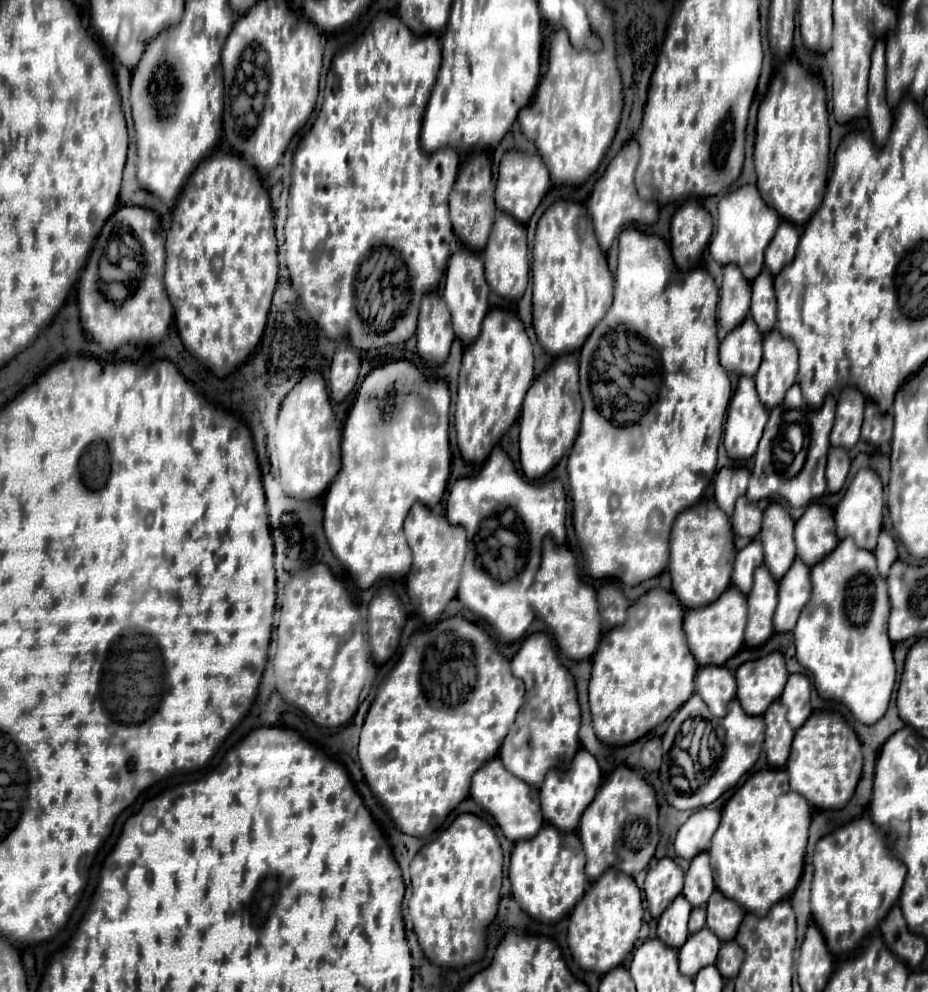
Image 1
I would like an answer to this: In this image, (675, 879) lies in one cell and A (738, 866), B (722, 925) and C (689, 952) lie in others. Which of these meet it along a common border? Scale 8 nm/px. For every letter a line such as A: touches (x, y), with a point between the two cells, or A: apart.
A: apart
B: apart
C: apart

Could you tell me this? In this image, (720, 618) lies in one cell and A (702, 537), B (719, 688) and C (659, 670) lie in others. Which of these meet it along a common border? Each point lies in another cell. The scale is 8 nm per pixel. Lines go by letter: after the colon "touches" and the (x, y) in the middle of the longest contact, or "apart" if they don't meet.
A: touches (710, 603)
B: touches (711, 664)
C: touches (686, 641)

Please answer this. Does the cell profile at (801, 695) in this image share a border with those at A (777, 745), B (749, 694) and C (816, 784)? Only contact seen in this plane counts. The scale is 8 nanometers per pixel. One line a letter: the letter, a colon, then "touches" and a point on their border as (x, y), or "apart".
A: touches (786, 715)
B: touches (784, 686)
C: touches (805, 722)

